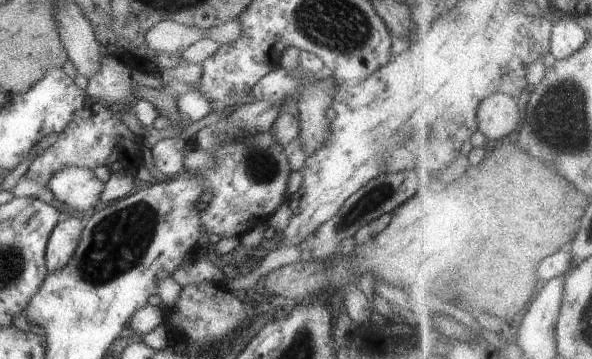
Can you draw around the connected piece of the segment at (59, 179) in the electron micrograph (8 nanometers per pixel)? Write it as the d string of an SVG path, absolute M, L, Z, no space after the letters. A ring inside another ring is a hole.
M63 167L53 172L46 186L54 193L55 199L68 204L78 215L100 205L103 183L89 169Z

